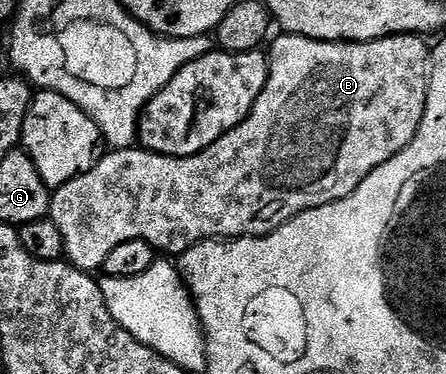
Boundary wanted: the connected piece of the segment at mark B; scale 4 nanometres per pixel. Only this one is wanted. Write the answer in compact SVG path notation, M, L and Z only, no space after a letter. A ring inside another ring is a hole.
M280 34L276 41L271 41L267 49L268 77L266 86L262 86L262 94L258 94L258 102L250 110L248 117L234 130L222 134L218 142L214 142L206 150L193 156L163 156L157 152L145 152L139 146L109 151L101 155L100 161L78 178L66 182L66 186L55 189L50 196L50 218L54 226L58 226L58 234L62 234L64 256L67 263L82 272L96 274L103 269L106 257L114 246L122 246L122 242L145 240L155 248L157 253L178 258L186 249L192 248L203 240L217 238L243 238L245 236L268 236L274 230L281 228L287 220L292 220L306 210L314 210L318 206L326 206L354 194L357 186L364 181L378 166L382 166L390 158L394 158L418 134L418 126L422 126L422 118L426 110L428 97L428 78L430 75L430 48L424 45L425 37L420 34L405 34L402 36L383 36L381 40L370 42L326 42L311 40L305 36L289 36Z

